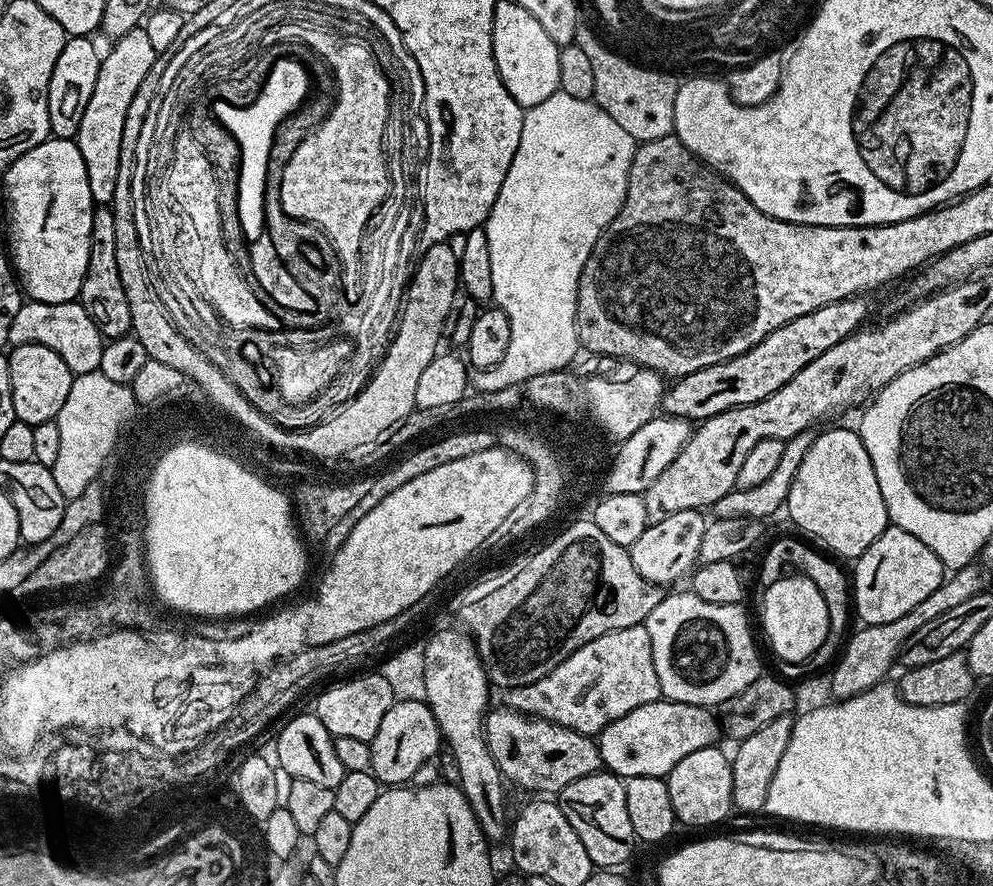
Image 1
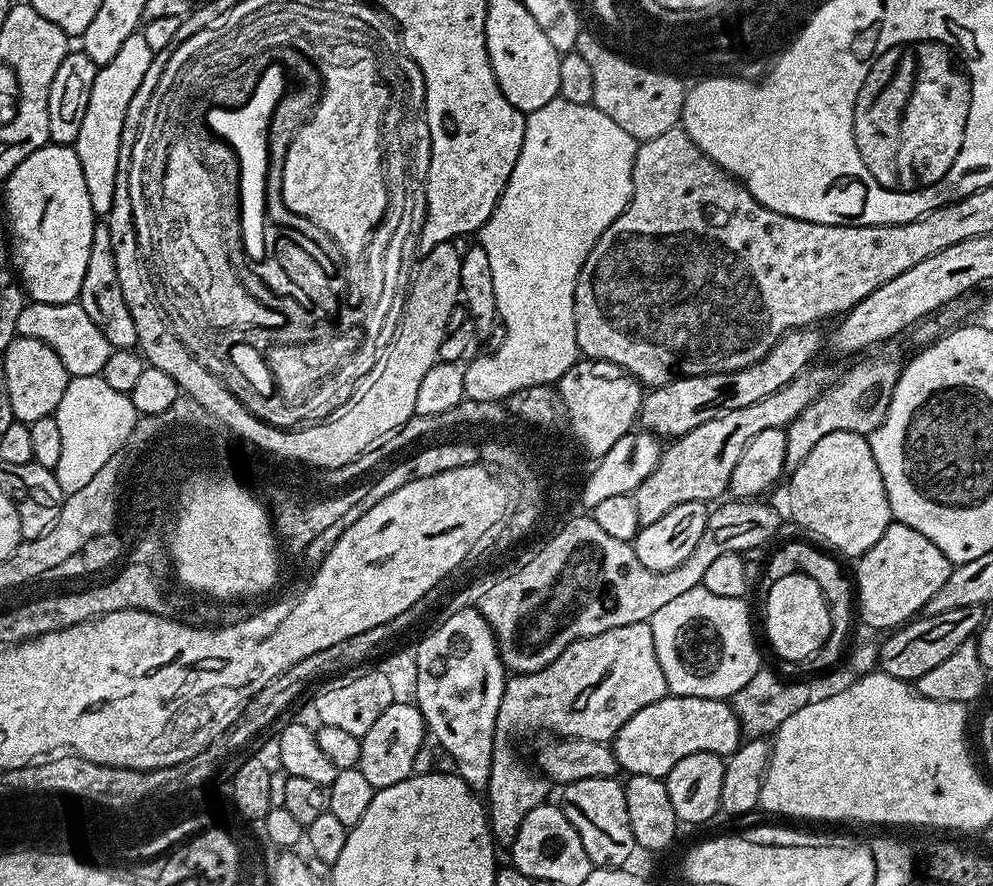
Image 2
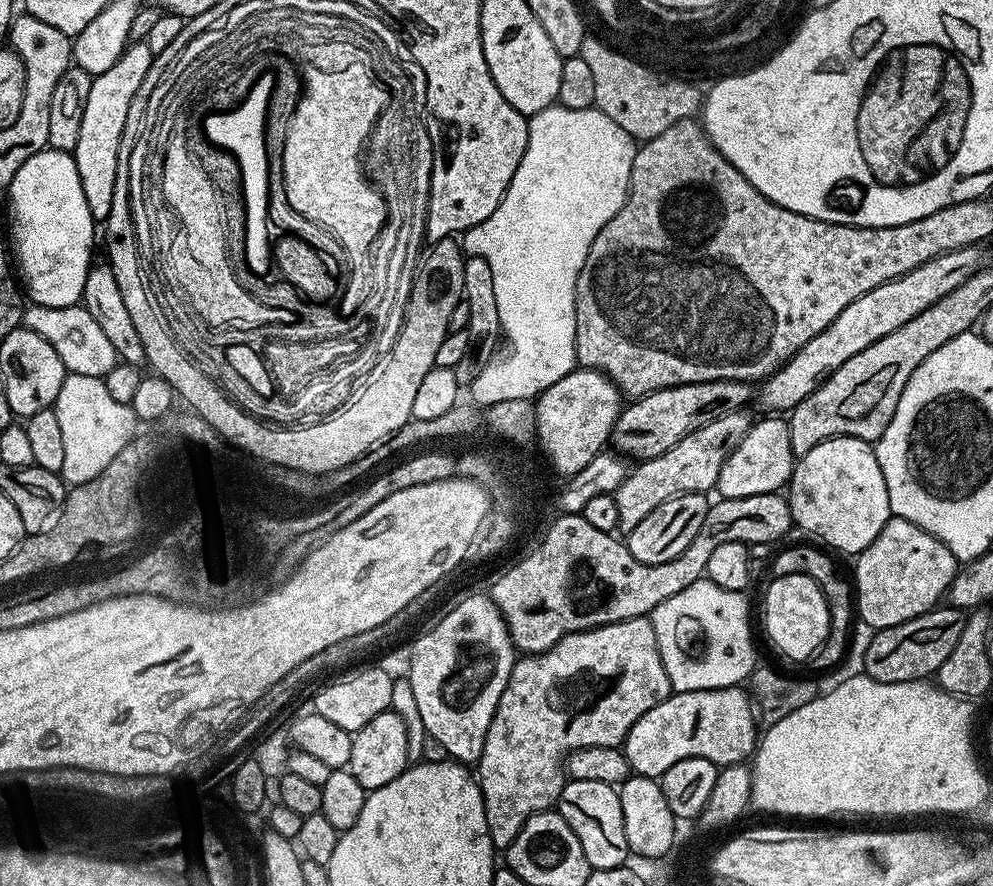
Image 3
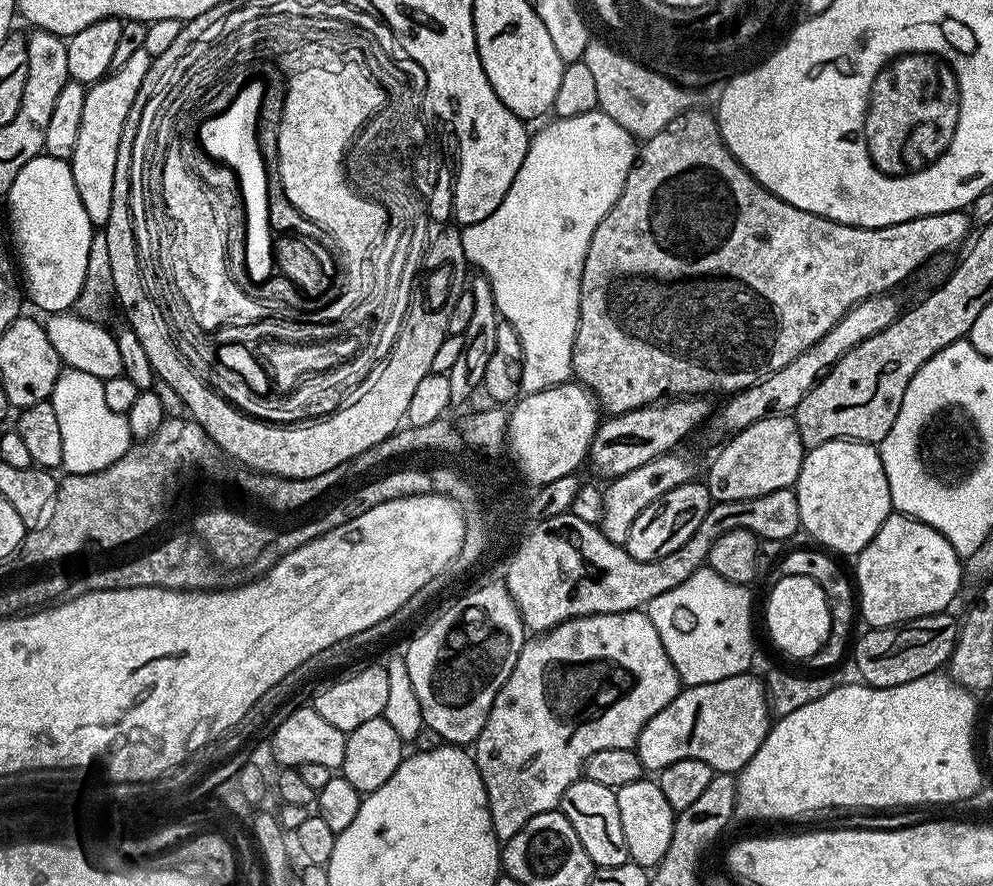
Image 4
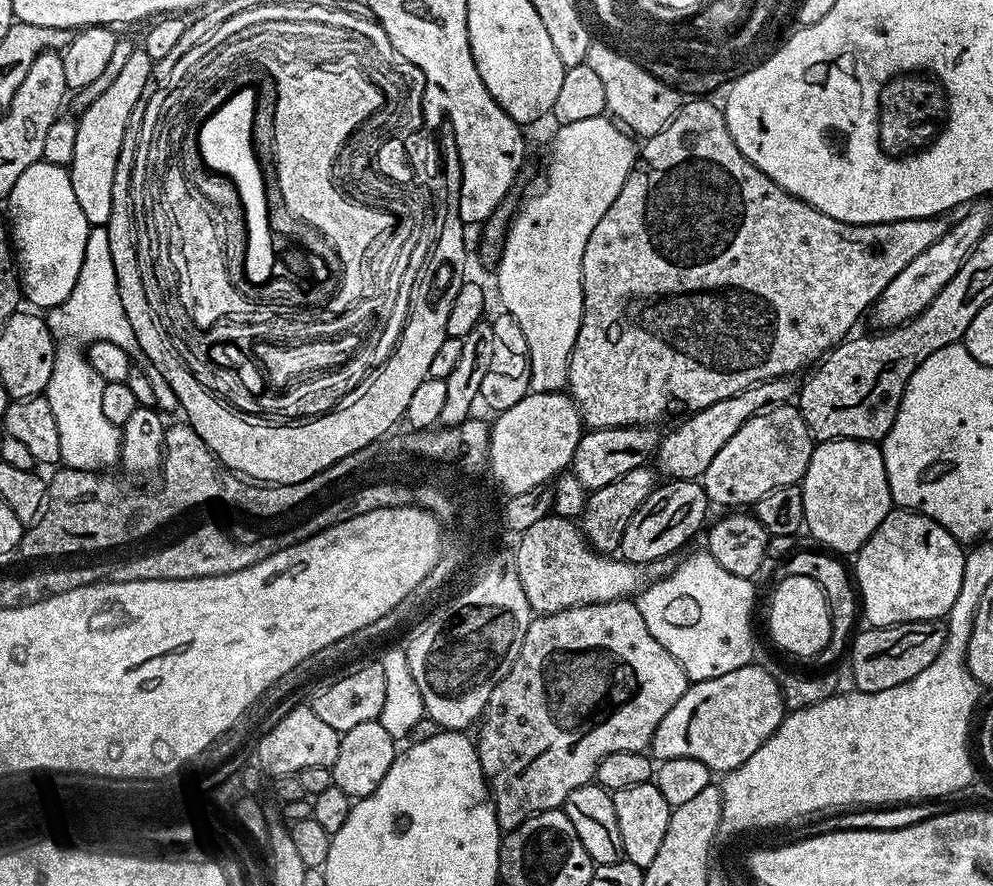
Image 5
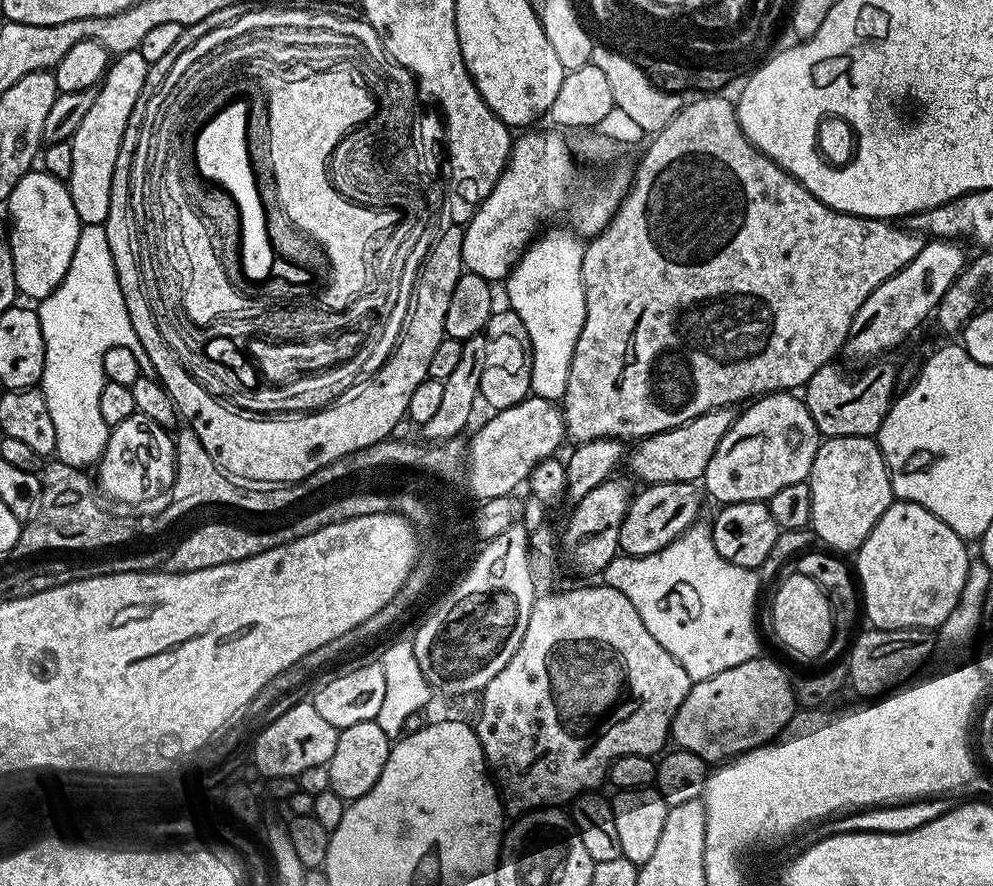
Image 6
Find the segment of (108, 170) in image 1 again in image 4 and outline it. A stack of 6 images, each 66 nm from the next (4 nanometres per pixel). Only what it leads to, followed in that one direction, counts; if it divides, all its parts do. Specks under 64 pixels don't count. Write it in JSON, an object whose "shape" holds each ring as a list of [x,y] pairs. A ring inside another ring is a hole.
{"shape":[[[142,47],[135,50],[122,68],[117,72],[109,71],[102,80],[88,88],[86,102],[82,106],[82,126],[78,130],[78,146],[70,161],[74,174],[74,186],[78,186],[78,198],[86,209],[86,218],[94,226],[102,226],[110,218],[110,202],[114,202],[114,165],[118,159],[118,141],[122,139],[122,122],[130,114],[130,105],[138,95],[138,86],[150,70],[152,57]]]}

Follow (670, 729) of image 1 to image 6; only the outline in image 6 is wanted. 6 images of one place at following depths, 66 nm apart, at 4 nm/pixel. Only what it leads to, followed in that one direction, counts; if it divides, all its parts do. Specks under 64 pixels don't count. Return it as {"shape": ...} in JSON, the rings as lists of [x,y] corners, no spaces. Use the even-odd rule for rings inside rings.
{"shape":[[[760,654],[750,662],[742,662],[742,666],[730,666],[730,670],[714,674],[714,678],[695,681],[672,720],[670,740],[677,749],[698,754],[706,762],[724,762],[775,741],[792,723],[797,712],[793,677],[788,677],[787,670],[778,661],[767,660]]]}

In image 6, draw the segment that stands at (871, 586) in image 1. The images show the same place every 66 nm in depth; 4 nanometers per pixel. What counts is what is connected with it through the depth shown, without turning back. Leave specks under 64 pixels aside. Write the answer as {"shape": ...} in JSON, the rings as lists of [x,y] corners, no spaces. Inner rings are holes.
{"shape":[[[896,500],[878,518],[874,530],[862,542],[855,553],[854,572],[858,577],[858,588],[862,593],[862,612],[868,615],[868,624],[874,628],[898,630],[899,628],[939,629],[950,618],[950,610],[958,606],[958,598],[962,594],[962,586],[966,586],[968,577],[969,545],[942,518],[930,514],[922,506],[914,502]]]}

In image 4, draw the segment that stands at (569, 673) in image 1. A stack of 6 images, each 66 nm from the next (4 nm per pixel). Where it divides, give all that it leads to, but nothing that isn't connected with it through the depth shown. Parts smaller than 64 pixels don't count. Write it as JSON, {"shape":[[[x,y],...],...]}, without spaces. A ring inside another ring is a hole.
{"shape":[[[644,610],[575,616],[573,620],[567,620],[554,626],[549,632],[542,632],[525,639],[522,650],[518,654],[518,662],[514,662],[514,670],[510,670],[510,678],[506,678],[502,690],[498,690],[498,694],[494,698],[494,706],[490,706],[490,714],[486,714],[486,726],[482,726],[482,734],[478,734],[474,745],[476,765],[482,774],[482,782],[486,786],[488,809],[496,839],[503,842],[514,838],[514,834],[518,834],[518,830],[522,830],[522,826],[526,826],[526,822],[530,822],[530,818],[543,812],[557,811],[562,794],[566,794],[566,790],[570,790],[570,786],[575,780],[581,779],[584,763],[591,756],[598,754],[598,750],[633,747],[636,739],[642,734],[646,722],[650,722],[650,718],[654,718],[654,714],[658,714],[658,710],[666,710],[666,706],[670,706],[670,702],[674,702],[674,698],[681,690],[678,670],[674,670],[674,666],[662,646],[662,638],[658,638],[658,630],[654,630],[654,622]]]}

